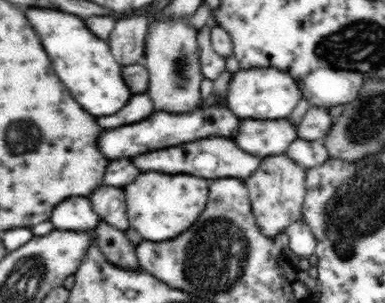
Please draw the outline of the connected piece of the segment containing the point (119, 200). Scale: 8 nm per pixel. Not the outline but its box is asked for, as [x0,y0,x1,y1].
[87,183,129,231]

